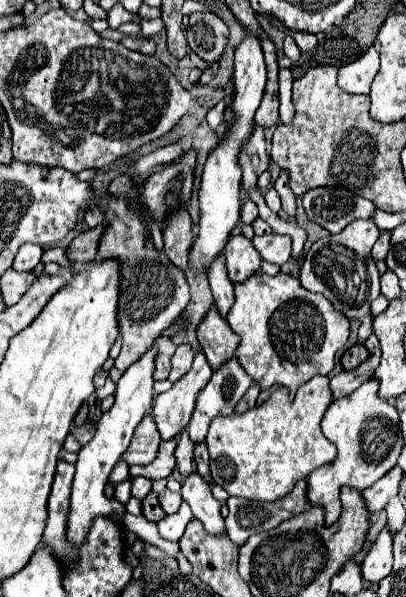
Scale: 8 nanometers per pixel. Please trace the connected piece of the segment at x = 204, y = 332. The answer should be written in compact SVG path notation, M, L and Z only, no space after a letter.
M215 307L209 309L207 317L199 325L197 339L213 371L217 371L223 363L227 363L227 359L233 359L235 349L239 345L239 337L231 331L229 323L219 317Z

